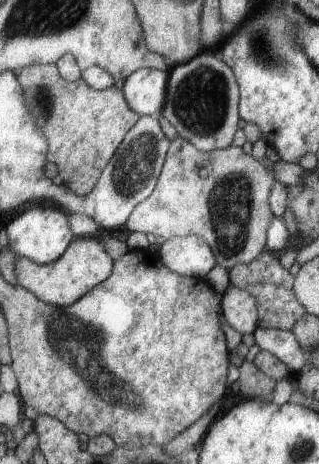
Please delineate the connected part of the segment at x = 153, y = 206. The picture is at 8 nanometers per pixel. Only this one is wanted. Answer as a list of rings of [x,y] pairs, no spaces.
[[[177,135],[170,141],[165,164],[158,174],[157,188],[135,206],[127,217],[125,228],[131,233],[153,234],[165,240],[169,237],[200,236],[209,245],[215,262],[224,269],[233,269],[235,265],[253,261],[265,248],[266,230],[273,218],[269,196],[274,182],[274,176],[262,163],[243,153],[241,147],[203,151]]]

